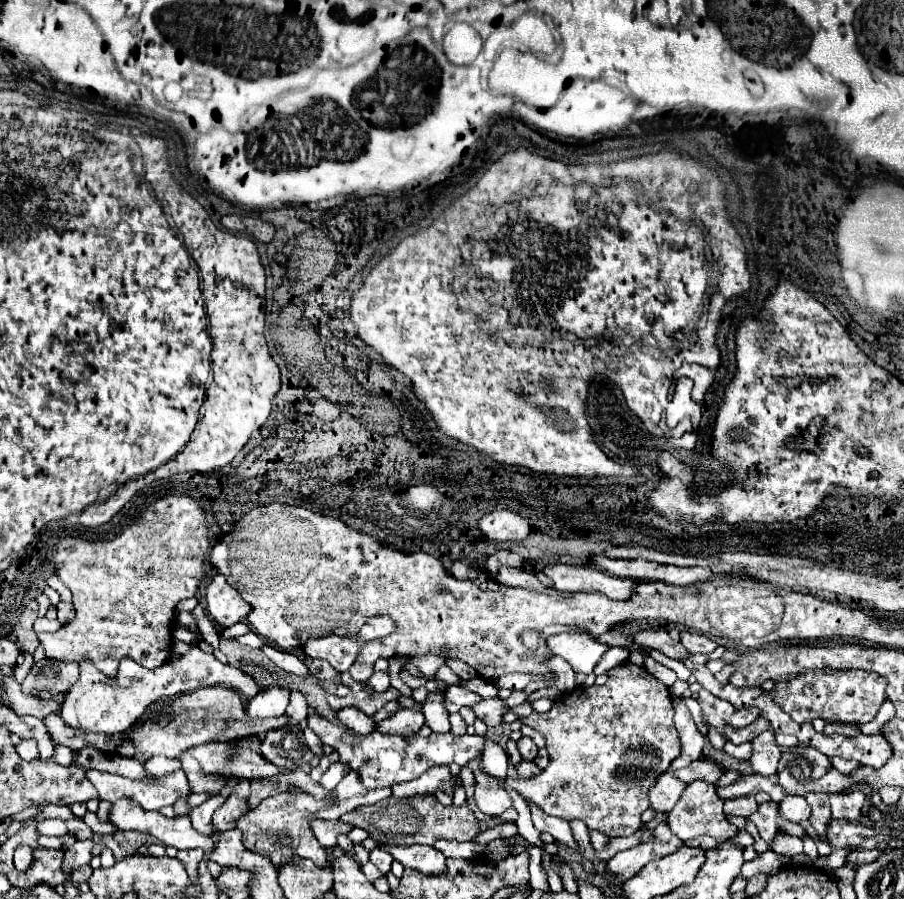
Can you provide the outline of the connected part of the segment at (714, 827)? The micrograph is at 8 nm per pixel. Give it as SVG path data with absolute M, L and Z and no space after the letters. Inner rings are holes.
M692 781L686 785L682 797L674 805L674 809L668 813L668 827L682 839L692 839L700 835L710 835L716 841L726 841L738 833L738 827L726 821L726 815L722 811L722 799L716 795L714 785L706 781Z

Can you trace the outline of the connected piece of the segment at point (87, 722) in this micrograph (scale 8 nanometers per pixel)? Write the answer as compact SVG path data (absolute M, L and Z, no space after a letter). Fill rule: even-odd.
M194 643L190 653L184 657L170 661L158 669L146 669L132 659L124 659L120 663L118 677L106 677L100 673L94 663L82 659L80 661L80 679L72 685L72 689L66 693L66 701L62 705L60 717L64 723L72 729L78 729L82 733L104 733L104 735L120 735L128 731L142 715L144 711L158 701L168 701L184 693L192 693L202 687L210 685L228 685L232 689L238 689L240 693L254 697L258 693L258 685L254 685L252 679L244 677L240 669L222 665L214 659L214 655L206 655L198 649ZM204 673L214 673L214 675L204 675Z

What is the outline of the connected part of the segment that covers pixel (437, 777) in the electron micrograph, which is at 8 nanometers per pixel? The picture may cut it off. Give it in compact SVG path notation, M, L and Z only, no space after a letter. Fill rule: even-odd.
M434 765L434 769L428 769L426 773L422 773L422 777L408 781L408 783L400 783L392 787L392 797L402 799L402 797L414 797L414 795L434 795L440 787L440 783L448 783L452 789L456 787L464 787L460 779L450 775L448 767L438 767Z

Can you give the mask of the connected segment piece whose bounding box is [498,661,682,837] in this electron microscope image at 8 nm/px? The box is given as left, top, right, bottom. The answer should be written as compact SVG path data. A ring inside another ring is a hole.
M626 661L624 665L616 665L614 669L608 671L608 681L606 681L602 687L596 687L596 685L592 685L592 687L576 687L574 691L564 693L558 701L554 701L554 705L552 705L550 711L546 711L546 713L532 713L530 717L520 717L522 723L530 725L532 729L540 731L540 733L546 737L546 749L550 756L550 762L548 763L548 767L546 767L540 775L536 775L536 777L532 777L532 779L498 779L498 783L500 783L500 787L504 787L504 789L514 789L514 791L518 791L518 793L524 797L524 801L532 801L534 805L538 805L538 807L540 807L544 813L548 813L548 815L556 815L556 817L562 817L562 819L580 819L580 821L584 821L590 829L596 829L596 831L604 833L606 837L626 837L626 835L634 835L634 833L642 827L642 819L640 819L642 813L644 813L646 809L650 809L648 793L650 793L652 785L656 783L656 779L658 779L662 773L666 773L666 771L670 769L670 763L672 763L672 761L680 755L680 751L682 751L680 737L678 737L678 731L674 729L672 717L674 717L674 707L672 707L672 697L670 697L668 687L662 685L660 681L656 681L644 667Z

